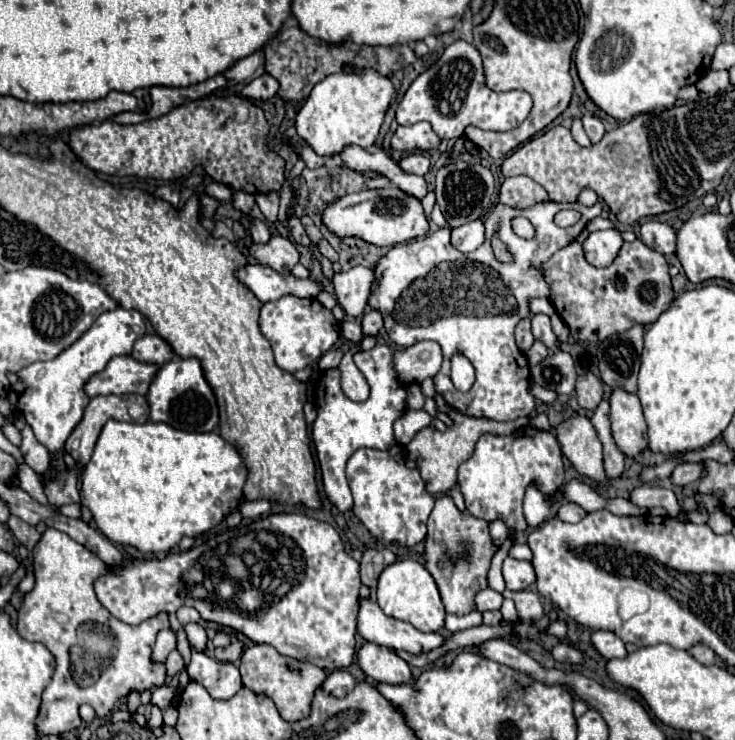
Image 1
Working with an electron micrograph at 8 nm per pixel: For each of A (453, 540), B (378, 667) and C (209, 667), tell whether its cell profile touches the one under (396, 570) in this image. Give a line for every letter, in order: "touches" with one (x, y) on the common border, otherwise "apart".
A: touches (437, 587)
B: apart
C: apart

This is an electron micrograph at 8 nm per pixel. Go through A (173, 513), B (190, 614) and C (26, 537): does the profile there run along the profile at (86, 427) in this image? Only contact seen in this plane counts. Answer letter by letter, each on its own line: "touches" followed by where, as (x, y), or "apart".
A: touches (99, 434)
B: apart
C: apart

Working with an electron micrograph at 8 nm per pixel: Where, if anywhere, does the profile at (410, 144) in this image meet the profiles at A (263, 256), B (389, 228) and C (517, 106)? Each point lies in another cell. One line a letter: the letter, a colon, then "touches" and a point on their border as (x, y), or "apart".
A: apart
B: apart
C: touches (429, 125)

